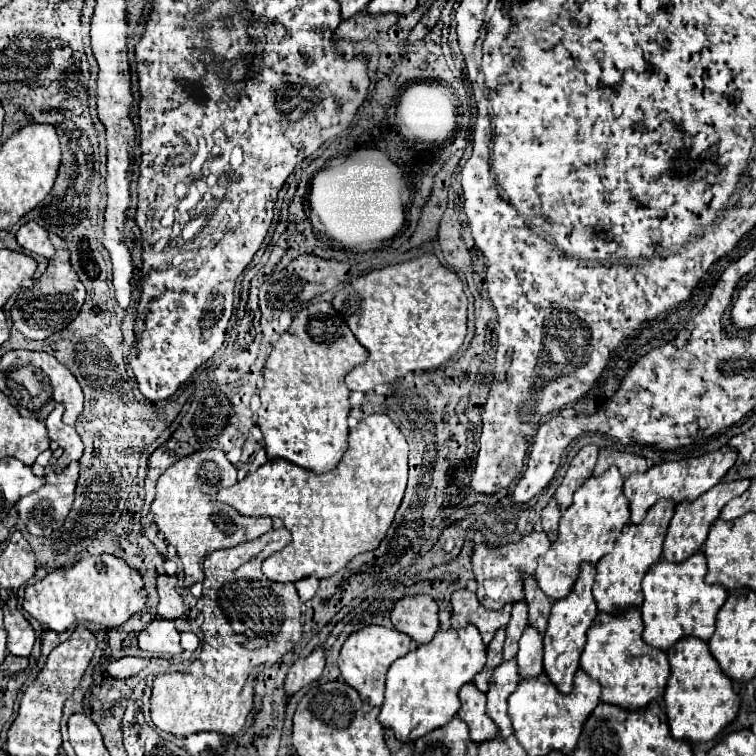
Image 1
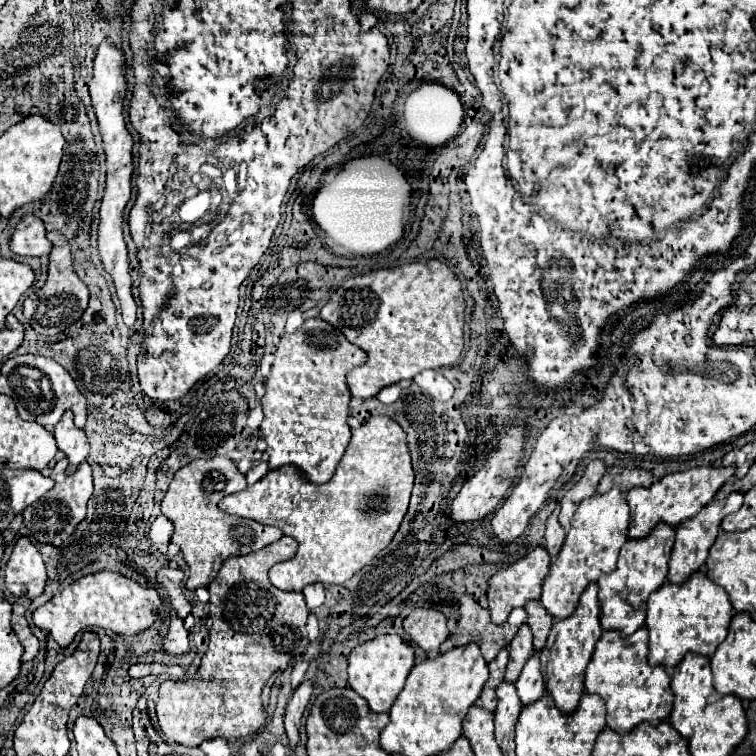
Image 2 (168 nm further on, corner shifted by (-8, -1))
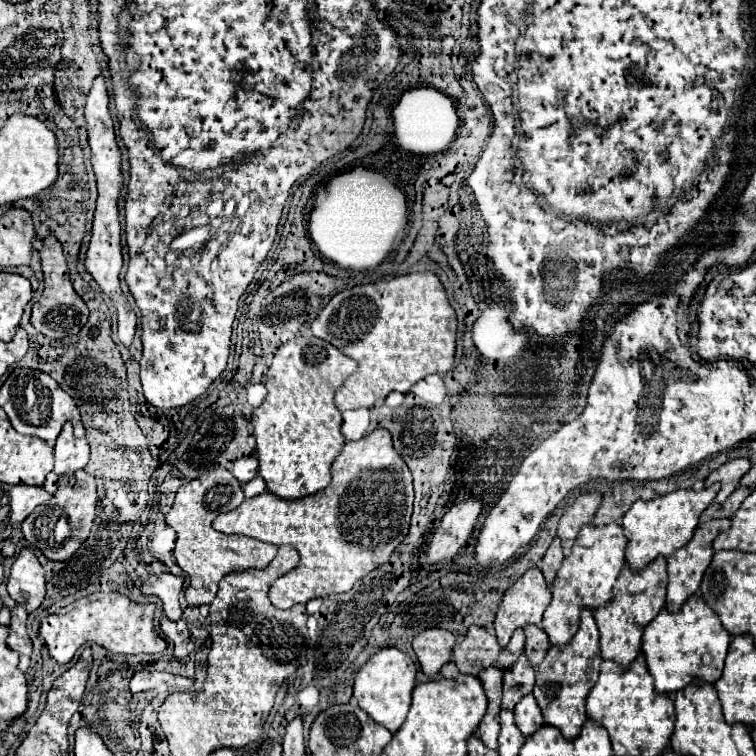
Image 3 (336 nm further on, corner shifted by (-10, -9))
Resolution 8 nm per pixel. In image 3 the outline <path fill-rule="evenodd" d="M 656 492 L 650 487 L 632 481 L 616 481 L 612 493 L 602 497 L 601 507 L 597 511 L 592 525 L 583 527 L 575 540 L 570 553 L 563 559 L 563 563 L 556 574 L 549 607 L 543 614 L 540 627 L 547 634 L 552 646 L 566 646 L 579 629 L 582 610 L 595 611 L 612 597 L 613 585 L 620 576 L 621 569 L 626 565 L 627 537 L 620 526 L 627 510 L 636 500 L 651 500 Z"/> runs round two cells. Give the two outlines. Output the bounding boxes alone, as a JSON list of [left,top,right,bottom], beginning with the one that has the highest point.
[[592,481,656,527],[540,524,627,647]]

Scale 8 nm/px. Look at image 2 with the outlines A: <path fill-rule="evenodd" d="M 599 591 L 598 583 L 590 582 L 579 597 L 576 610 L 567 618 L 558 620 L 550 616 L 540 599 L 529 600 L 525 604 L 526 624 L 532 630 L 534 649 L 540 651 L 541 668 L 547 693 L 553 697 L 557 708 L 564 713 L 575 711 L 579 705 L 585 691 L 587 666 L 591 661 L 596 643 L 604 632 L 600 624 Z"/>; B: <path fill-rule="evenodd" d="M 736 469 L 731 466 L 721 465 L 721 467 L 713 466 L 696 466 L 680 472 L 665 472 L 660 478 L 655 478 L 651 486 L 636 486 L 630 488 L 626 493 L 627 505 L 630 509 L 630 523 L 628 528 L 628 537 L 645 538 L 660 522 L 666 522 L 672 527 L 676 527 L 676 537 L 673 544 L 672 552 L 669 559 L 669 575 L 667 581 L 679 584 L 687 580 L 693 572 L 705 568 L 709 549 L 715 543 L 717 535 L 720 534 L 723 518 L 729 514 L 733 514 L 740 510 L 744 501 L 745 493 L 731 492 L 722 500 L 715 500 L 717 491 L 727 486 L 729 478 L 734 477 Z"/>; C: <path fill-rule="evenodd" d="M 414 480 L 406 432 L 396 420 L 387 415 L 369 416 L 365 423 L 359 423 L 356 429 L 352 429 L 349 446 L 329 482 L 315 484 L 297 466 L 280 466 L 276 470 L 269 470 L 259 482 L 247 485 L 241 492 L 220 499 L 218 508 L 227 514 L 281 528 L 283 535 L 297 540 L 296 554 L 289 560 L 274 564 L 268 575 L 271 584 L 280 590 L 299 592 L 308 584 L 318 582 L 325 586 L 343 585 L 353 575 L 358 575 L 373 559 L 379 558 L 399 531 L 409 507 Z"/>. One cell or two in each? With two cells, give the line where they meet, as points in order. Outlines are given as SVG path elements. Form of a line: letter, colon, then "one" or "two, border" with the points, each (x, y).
A: two, border (556, 620), (548, 631), (544, 646), (539, 650)
B: two, border (714, 500), (708, 502), (695, 515), (682, 521), (676, 527)
C: one

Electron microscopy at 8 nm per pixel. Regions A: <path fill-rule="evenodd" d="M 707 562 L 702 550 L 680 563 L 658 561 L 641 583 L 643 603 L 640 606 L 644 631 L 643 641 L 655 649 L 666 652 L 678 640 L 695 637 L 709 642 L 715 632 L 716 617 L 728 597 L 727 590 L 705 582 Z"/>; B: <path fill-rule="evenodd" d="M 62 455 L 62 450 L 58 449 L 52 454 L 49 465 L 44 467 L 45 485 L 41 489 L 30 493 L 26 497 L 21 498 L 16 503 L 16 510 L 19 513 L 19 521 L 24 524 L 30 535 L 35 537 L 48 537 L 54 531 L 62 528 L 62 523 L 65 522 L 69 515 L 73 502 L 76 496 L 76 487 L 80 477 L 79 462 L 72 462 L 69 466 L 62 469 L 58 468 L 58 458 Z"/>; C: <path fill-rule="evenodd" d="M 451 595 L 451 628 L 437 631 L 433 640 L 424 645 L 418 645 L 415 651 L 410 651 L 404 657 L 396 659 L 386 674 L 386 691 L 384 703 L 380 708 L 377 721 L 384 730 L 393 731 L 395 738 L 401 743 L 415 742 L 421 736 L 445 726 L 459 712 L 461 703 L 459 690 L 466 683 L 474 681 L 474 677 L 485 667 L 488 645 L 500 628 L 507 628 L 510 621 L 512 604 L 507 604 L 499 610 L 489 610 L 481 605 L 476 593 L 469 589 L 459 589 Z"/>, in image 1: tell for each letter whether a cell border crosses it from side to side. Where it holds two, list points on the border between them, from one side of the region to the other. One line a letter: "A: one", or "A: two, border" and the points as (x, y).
A: one
B: one
C: two, border (450, 628), (458, 629), (469, 624), (473, 625), (486, 647)

